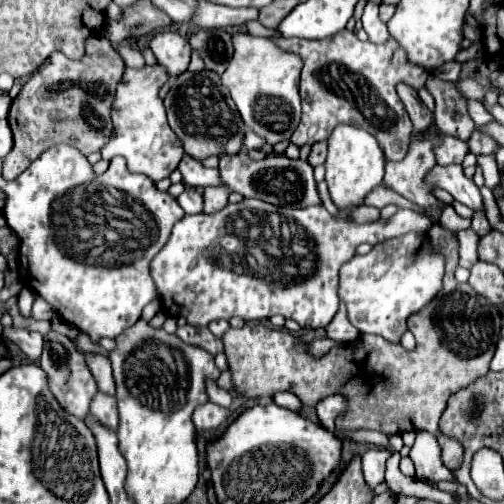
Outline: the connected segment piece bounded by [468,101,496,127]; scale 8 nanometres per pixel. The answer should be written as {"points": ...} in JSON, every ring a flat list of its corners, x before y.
{"points":[[468,101,468,111,470,111,470,117,474,119,476,127,484,127,484,125,496,121,496,119,484,109,484,105,482,105,480,101]]}

